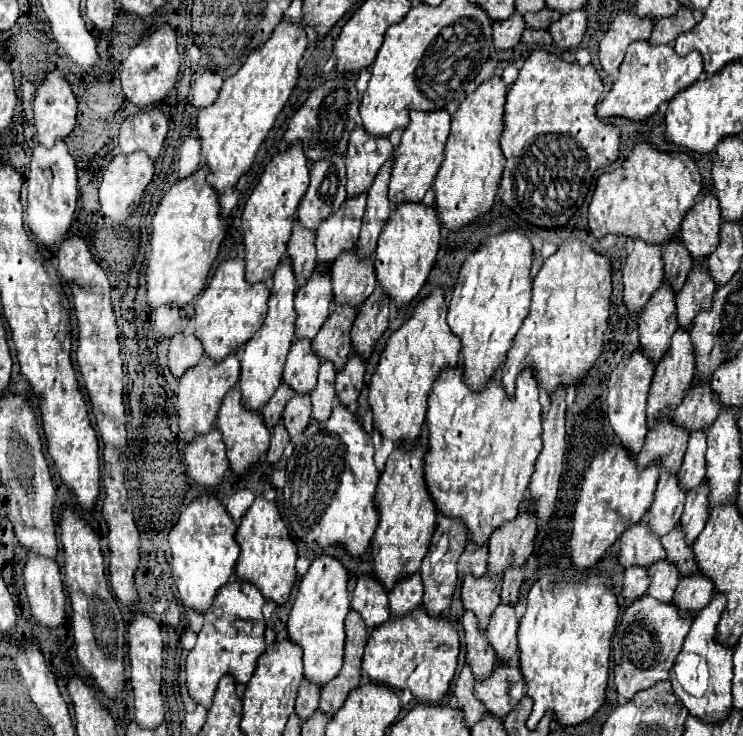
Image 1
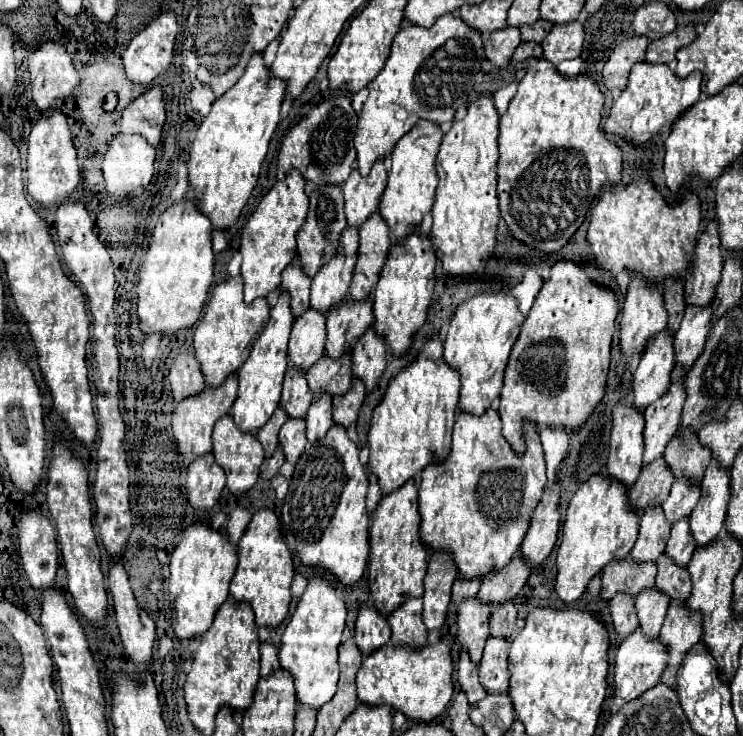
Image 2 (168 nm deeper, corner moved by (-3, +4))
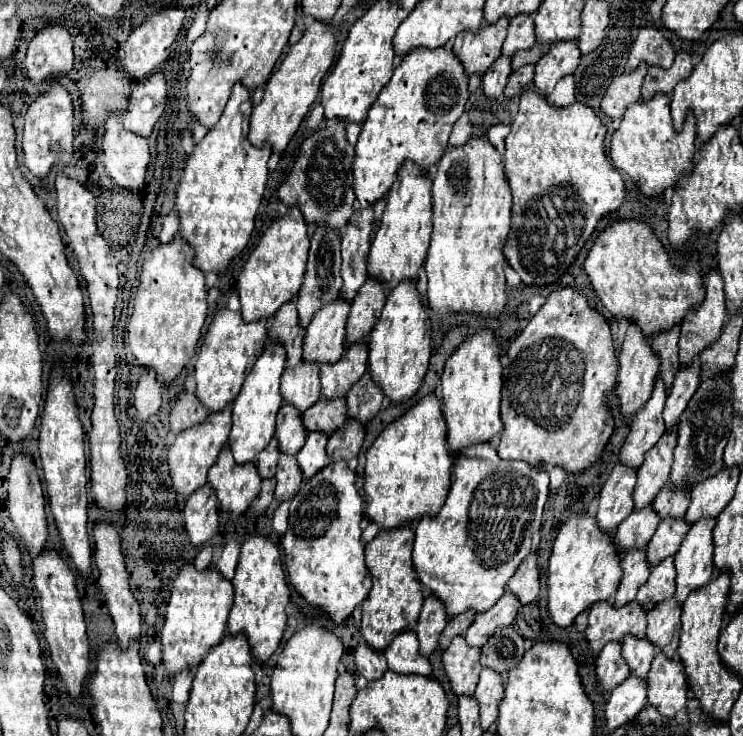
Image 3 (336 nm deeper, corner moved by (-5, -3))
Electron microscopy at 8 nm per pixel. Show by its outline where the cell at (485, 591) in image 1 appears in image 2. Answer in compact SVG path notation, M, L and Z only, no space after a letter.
M478 596L466 598L458 604L458 638L476 662L482 656L486 638L490 636L490 616L490 606Z

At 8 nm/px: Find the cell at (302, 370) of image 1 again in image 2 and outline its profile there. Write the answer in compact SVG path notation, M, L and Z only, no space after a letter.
M288 368L282 390L282 406L292 418L304 418L314 396L308 388L306 374L300 368Z

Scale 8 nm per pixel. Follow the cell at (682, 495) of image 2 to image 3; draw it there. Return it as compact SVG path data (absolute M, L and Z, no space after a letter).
M666 519L658 525L658 531L654 533L654 537L650 539L648 547L646 547L646 561L650 567L658 565L662 559L676 555L682 539L688 533L688 525L684 523L684 519Z

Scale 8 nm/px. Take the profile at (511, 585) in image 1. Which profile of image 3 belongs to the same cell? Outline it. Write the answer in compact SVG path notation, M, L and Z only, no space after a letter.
M506 627L488 639L488 643L482 647L480 661L484 667L500 675L508 675L520 663L524 653L524 639L512 627Z

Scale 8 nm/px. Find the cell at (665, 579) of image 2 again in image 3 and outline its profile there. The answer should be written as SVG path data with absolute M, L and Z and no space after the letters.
M668 599L666 603L660 603L650 611L648 627L646 627L646 639L660 649L668 659L676 657L678 647L678 635L680 635L680 613L682 607Z

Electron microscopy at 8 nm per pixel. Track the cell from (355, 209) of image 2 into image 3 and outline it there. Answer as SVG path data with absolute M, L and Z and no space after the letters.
M374 207L366 211L360 209L360 215L352 215L346 231L342 231L342 299L352 303L364 281L368 279L366 261L370 249Z

